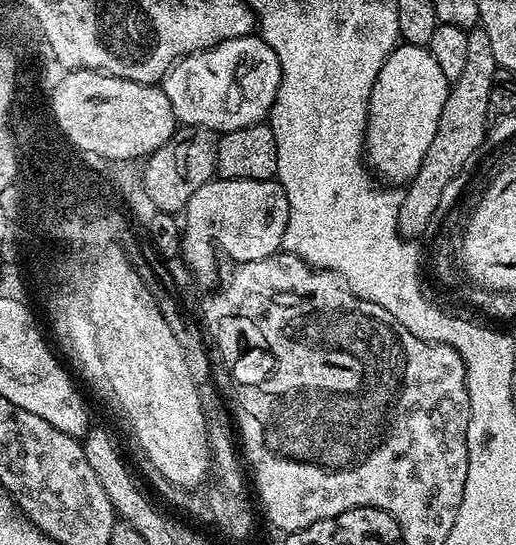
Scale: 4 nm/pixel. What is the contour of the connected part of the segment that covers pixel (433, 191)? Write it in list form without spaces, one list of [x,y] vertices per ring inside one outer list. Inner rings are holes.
[[[480,28],[468,31],[467,65],[463,68],[463,76],[451,83],[447,104],[443,104],[443,116],[439,116],[435,140],[431,140],[431,148],[427,148],[427,156],[423,156],[423,164],[419,164],[419,172],[415,172],[401,196],[397,230],[402,238],[417,240],[420,234],[428,232],[429,225],[438,217],[436,208],[446,185],[462,173],[461,169],[472,160],[473,153],[484,147],[486,131],[491,125],[491,88],[498,78],[499,67],[495,52],[491,52],[491,36]]]

